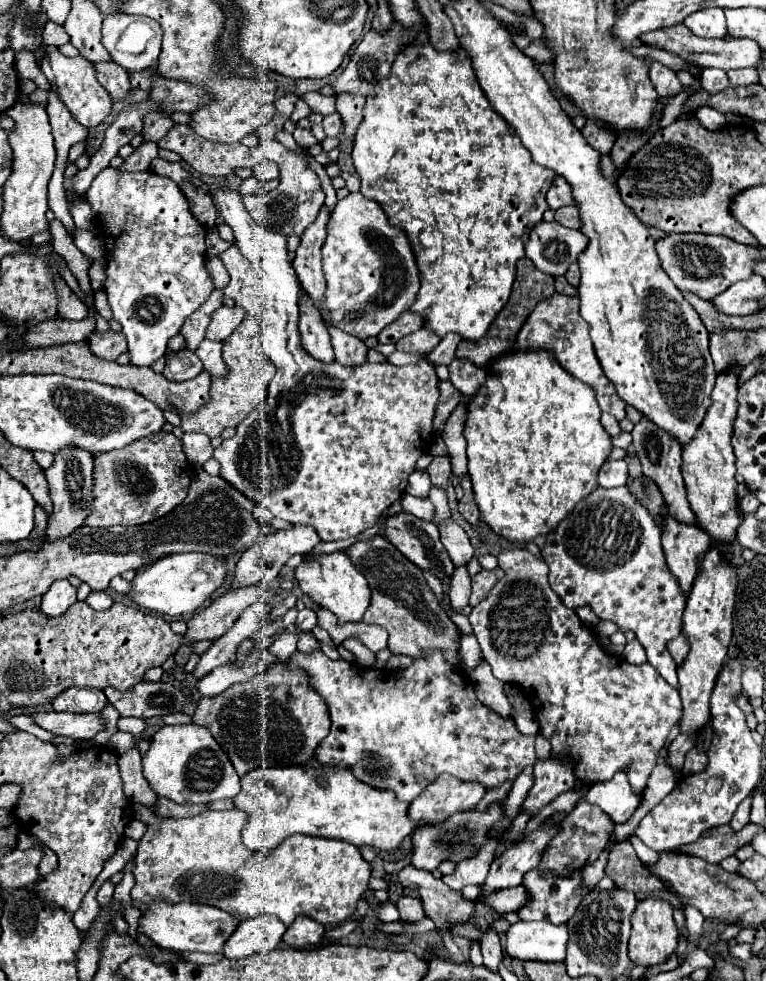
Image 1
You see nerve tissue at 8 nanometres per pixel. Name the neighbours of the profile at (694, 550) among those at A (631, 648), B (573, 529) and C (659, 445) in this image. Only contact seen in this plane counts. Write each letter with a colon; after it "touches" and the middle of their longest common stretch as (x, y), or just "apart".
A: apart
B: touches (667, 565)
C: touches (676, 518)

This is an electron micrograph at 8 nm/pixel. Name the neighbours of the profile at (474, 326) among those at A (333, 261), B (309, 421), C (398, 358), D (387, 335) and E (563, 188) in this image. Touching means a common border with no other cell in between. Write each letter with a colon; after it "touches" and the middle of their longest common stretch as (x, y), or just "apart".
A: touches (405, 234)
B: touches (454, 332)
C: apart
D: touches (420, 315)
E: touches (547, 192)

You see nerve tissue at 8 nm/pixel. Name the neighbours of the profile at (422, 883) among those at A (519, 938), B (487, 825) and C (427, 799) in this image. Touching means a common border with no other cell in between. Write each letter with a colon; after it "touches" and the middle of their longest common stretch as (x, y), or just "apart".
A: apart
B: touches (420, 868)
C: apart

